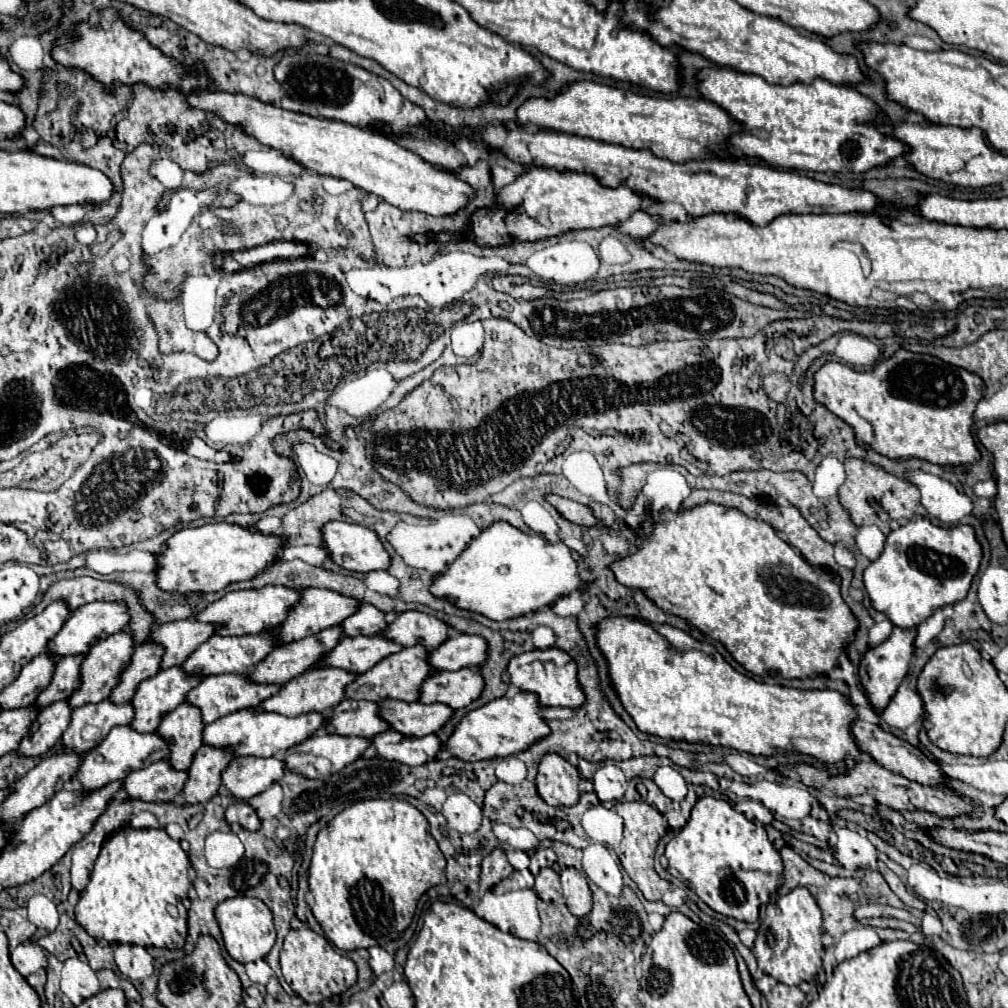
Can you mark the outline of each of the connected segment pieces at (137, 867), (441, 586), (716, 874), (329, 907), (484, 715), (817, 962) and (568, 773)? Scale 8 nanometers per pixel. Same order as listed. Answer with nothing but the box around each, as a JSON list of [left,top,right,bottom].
[[75,828,191,948],[429,522,579,622],[667,798,783,922],[309,800,445,950],[443,692,549,762],[753,888,823,986],[537,754,579,806]]

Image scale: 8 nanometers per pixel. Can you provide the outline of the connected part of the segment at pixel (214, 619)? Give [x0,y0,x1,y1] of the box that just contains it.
[195,586,301,636]

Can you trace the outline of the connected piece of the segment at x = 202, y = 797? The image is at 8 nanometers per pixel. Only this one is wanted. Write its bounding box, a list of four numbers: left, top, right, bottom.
[183,746,233,806]

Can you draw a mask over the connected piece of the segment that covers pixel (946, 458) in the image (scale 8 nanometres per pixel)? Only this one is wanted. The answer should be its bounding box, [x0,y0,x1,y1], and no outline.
[813,350,985,464]

